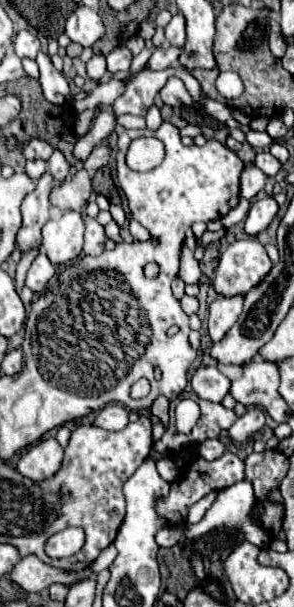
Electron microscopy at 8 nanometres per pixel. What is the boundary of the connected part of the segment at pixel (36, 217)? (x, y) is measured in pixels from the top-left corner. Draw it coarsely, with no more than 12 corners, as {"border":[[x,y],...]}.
{"border":[[46,171],[22,201],[18,247],[40,243],[48,221],[52,175]]}

